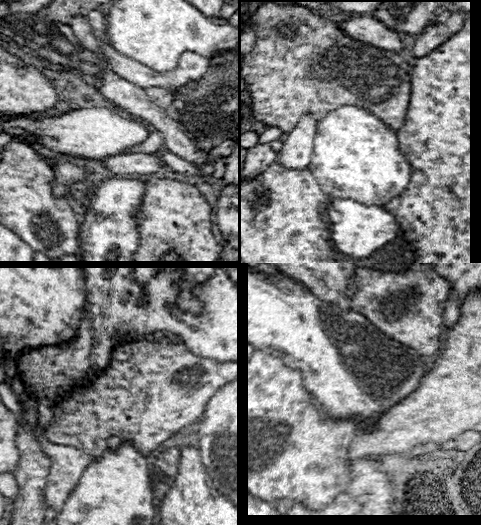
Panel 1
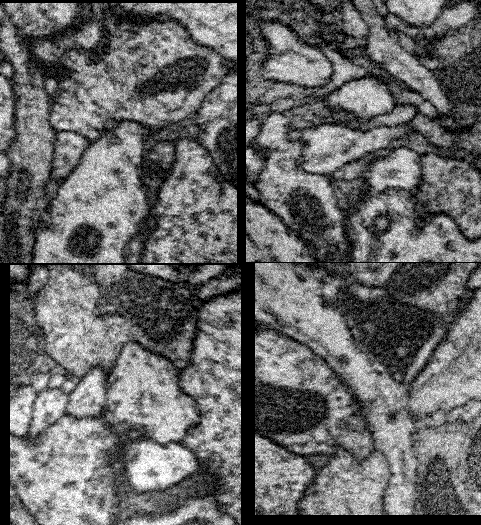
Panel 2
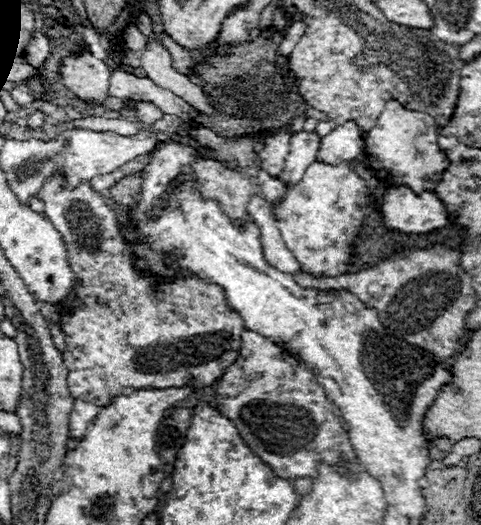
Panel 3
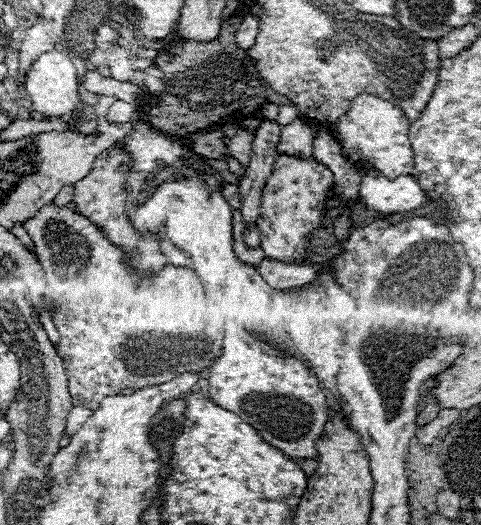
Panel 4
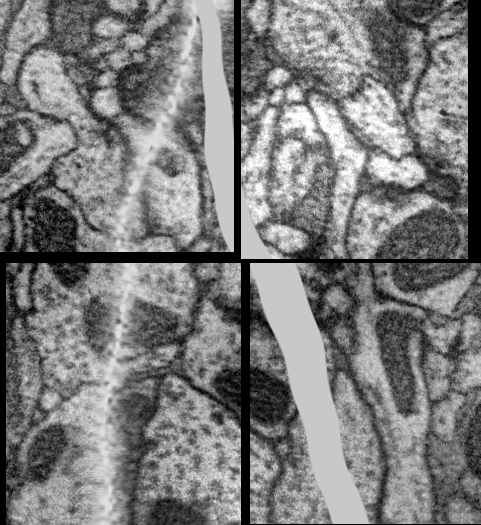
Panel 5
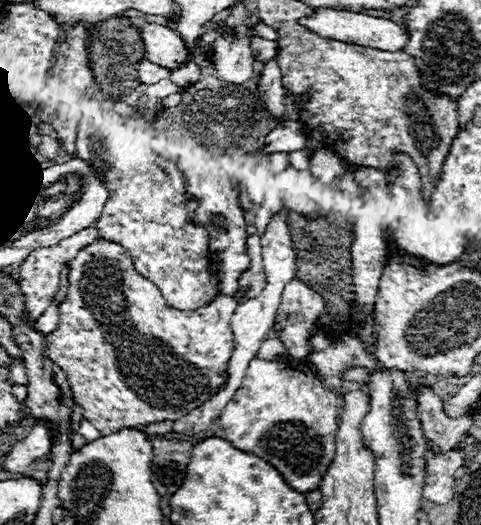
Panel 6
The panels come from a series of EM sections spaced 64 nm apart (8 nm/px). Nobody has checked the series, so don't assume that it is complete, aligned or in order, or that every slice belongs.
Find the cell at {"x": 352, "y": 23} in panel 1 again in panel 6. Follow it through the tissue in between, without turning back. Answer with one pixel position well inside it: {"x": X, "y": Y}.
{"x": 356, "y": 28}

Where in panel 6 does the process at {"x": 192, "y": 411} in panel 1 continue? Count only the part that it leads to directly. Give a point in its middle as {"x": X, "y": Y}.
{"x": 127, "y": 356}

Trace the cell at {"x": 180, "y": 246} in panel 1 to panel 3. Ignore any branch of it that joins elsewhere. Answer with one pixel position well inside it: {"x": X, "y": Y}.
{"x": 215, "y": 182}

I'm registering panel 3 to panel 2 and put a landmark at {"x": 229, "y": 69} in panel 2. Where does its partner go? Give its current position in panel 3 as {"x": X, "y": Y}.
{"x": 255, "y": 343}

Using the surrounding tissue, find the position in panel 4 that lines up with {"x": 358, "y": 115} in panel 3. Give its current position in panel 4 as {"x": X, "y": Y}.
{"x": 327, "y": 100}

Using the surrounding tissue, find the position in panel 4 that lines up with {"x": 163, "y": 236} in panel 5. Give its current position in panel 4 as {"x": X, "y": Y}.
{"x": 187, "y": 264}

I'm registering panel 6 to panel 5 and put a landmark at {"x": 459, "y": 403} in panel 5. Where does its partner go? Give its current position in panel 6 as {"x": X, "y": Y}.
{"x": 458, "y": 467}

